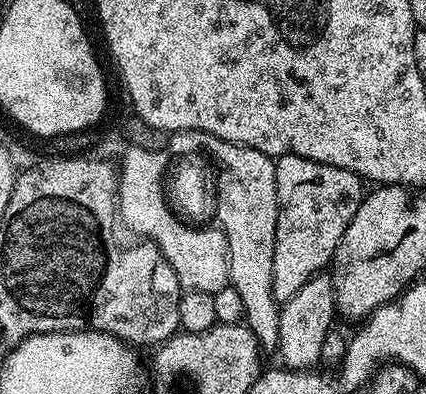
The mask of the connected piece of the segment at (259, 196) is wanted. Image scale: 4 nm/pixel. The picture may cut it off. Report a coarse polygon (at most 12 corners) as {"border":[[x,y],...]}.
{"border":[[201,130],[172,154],[208,150],[220,178],[217,221],[228,281],[261,351],[280,345],[274,284],[276,163]]}

